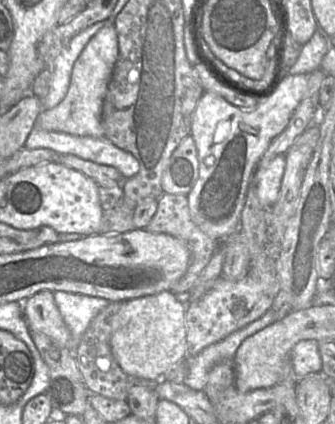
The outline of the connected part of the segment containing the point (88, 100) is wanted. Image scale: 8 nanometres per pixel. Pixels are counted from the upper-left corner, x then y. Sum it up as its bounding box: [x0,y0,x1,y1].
[36,25,118,136]

